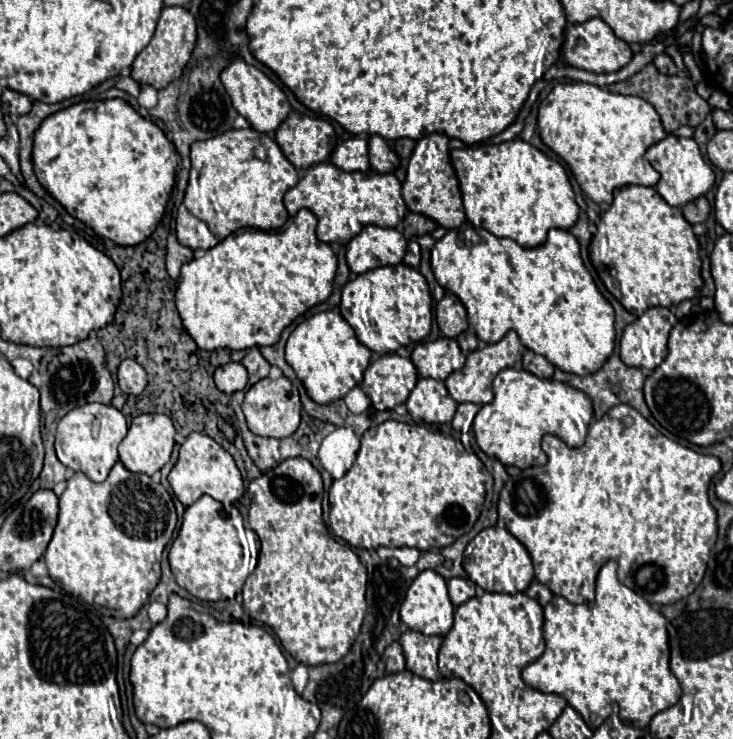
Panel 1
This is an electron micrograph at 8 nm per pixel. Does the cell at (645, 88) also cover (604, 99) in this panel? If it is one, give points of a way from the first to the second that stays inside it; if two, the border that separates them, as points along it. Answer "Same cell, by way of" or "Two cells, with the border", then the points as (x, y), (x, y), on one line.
Two cells, with the border (607, 87), (613, 93), (634, 95), (649, 101), (657, 110), (658, 116), (661, 116), (665, 131), (670, 134)

